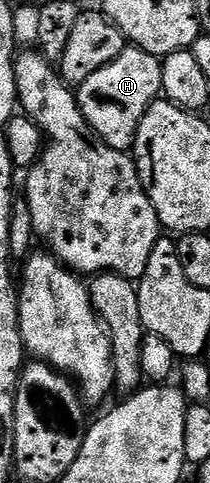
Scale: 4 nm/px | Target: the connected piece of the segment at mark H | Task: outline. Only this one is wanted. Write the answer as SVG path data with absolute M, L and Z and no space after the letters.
M129 44L125 50L111 60L111 64L103 64L99 72L87 76L81 86L76 87L77 103L87 120L87 124L96 132L99 138L111 148L128 151L137 138L137 129L147 112L147 108L153 102L158 101L161 94L161 58L155 54L149 54L138 46Z

